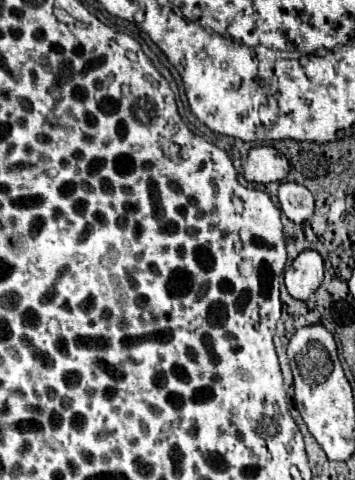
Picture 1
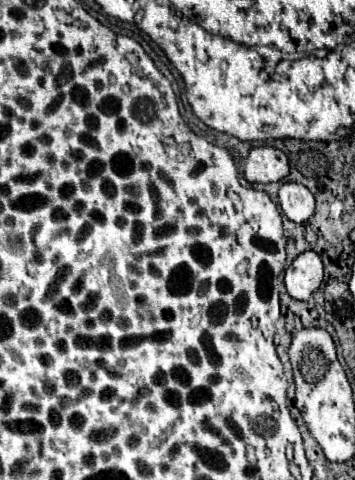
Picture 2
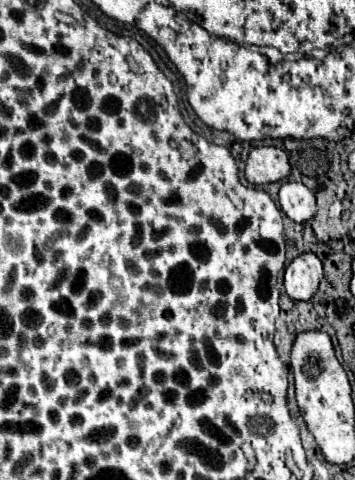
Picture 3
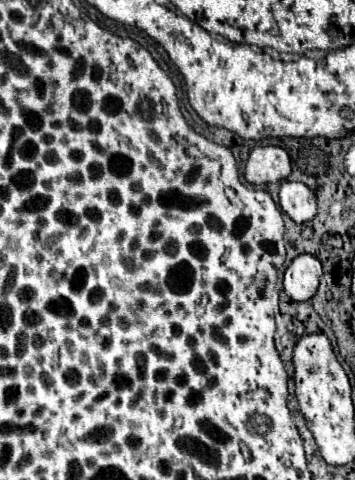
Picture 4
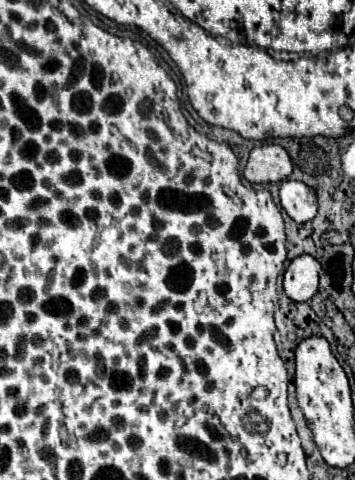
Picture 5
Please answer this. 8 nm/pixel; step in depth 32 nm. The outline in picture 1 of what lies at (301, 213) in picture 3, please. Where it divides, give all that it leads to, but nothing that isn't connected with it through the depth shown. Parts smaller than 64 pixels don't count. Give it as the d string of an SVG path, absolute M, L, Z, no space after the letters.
M282 182L278 190L282 212L296 224L306 222L314 214L314 196L308 188L294 182Z

